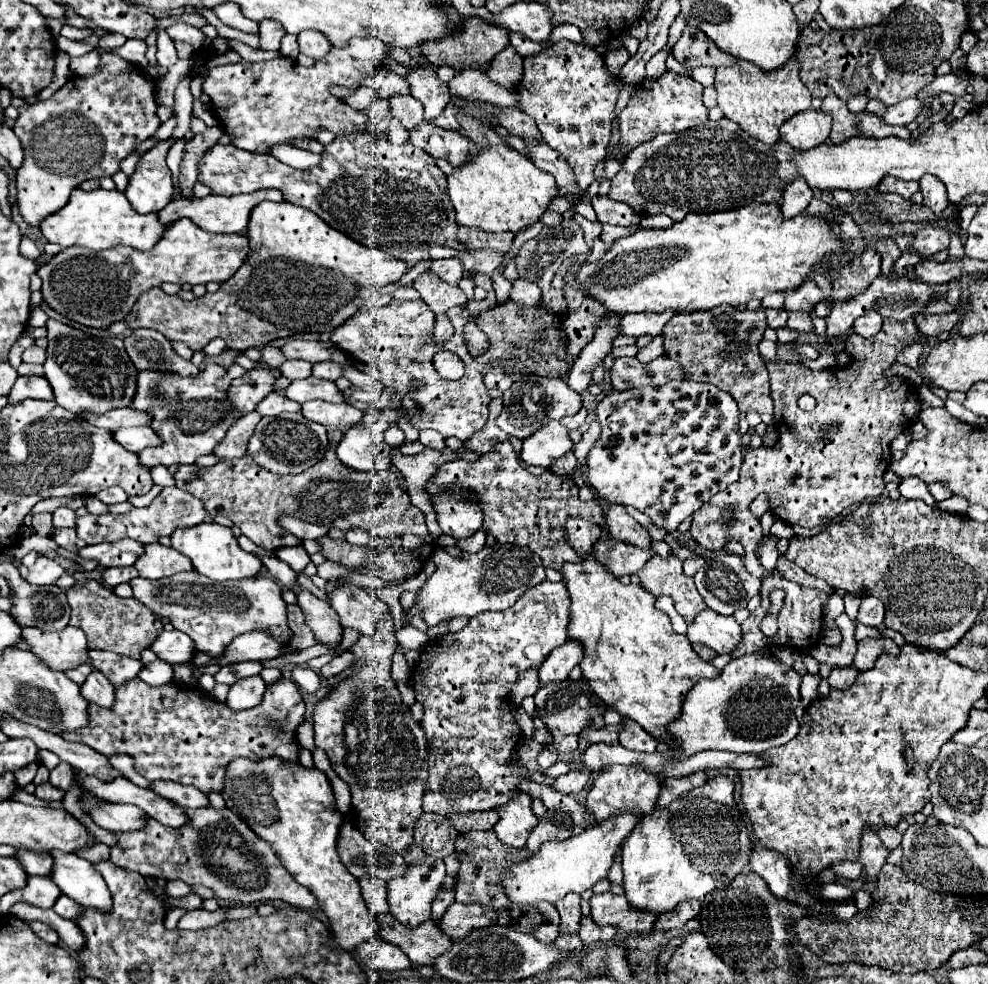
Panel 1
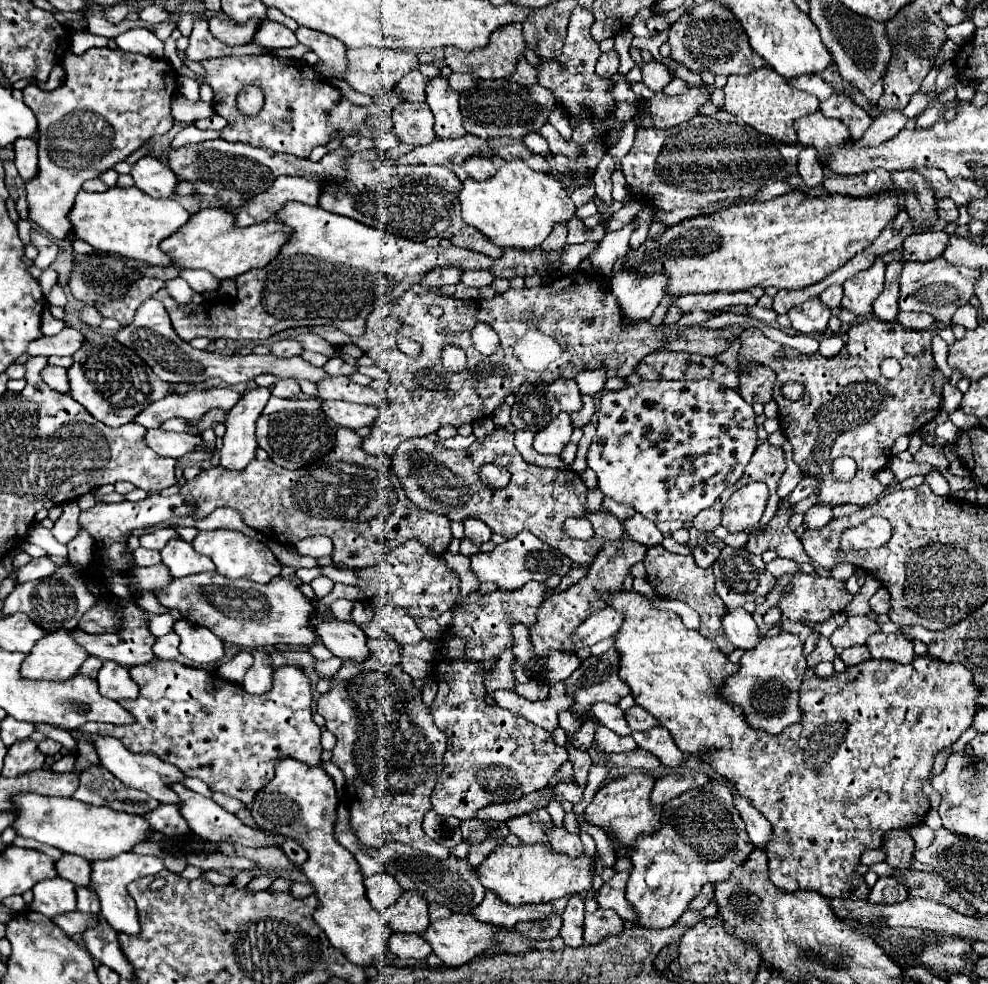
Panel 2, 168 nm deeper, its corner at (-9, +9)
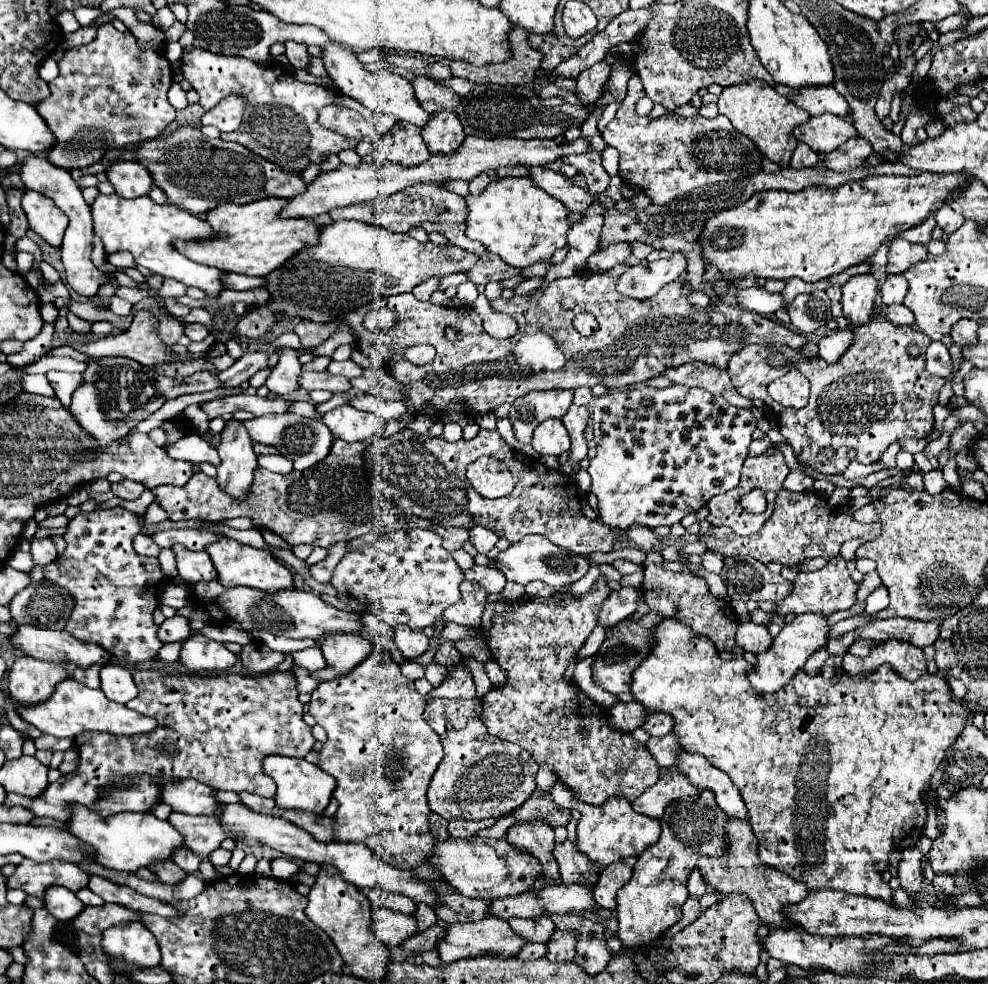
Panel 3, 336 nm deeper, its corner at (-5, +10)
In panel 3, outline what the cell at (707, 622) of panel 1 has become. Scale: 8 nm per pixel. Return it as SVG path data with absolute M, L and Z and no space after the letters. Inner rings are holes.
M739 621L735 641L745 651L759 653L759 651L765 651L773 643L773 637L769 635L767 627L763 627L763 625L755 625L753 621Z

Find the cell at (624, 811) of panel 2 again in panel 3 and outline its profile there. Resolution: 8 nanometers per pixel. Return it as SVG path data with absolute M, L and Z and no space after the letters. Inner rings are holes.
M557 782L550 789L553 801L559 806L569 810L577 810L581 813L579 825L577 825L577 847L581 853L585 853L591 861L599 861L601 865L611 865L615 861L621 861L623 857L637 857L645 847L653 845L661 835L661 823L659 819L641 815L633 809L631 801L627 799L607 799L607 803L595 807L587 805L576 799L573 793L561 782Z

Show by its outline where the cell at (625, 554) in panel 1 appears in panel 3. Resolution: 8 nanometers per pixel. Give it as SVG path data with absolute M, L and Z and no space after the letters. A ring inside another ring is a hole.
M599 575L591 591L583 595L555 593L545 599L533 597L525 605L519 605L513 613L499 613L493 619L491 631L485 635L491 653L495 655L503 671L507 671L509 679L503 689L495 689L483 699L481 717L487 725L487 731L499 739L521 745L533 755L539 765L551 765L559 781L565 783L579 801L591 805L601 805L613 795L627 797L629 801L633 801L639 793L643 793L659 779L659 765L651 759L645 745L635 741L629 733L611 729L607 723L605 709L601 705L595 705L573 683L567 683L563 679L569 659L583 647L591 631L595 629L599 609L609 593L611 589L607 585L607 579Z

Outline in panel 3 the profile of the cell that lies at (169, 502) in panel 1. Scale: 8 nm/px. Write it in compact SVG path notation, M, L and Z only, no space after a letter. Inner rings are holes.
M101 507L91 513L77 513L67 523L67 531L63 535L67 547L63 555L59 555L53 563L47 565L45 577L61 587L65 587L73 599L75 609L71 619L65 625L65 631L75 635L75 639L83 643L95 643L103 647L111 657L119 659L119 663L135 665L143 661L151 661L157 657L161 649L161 641L157 639L157 625L153 623L153 609L159 605L159 591L163 587L163 577L156 557L137 555L131 547L133 537L139 531L139 515L125 507Z

